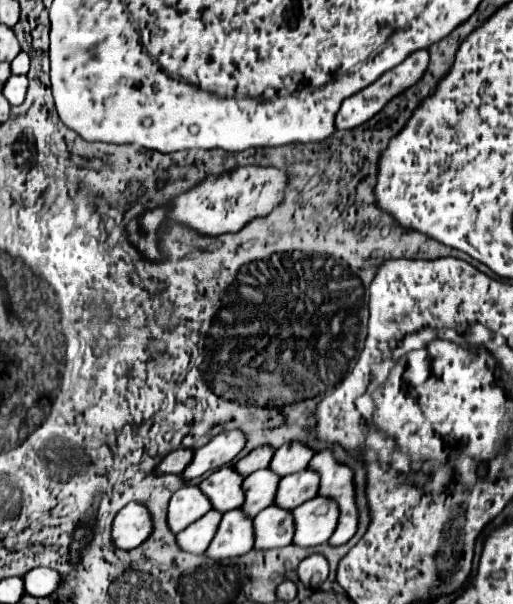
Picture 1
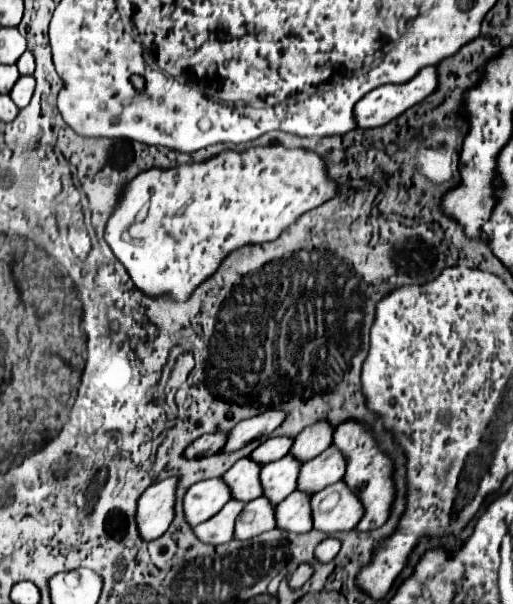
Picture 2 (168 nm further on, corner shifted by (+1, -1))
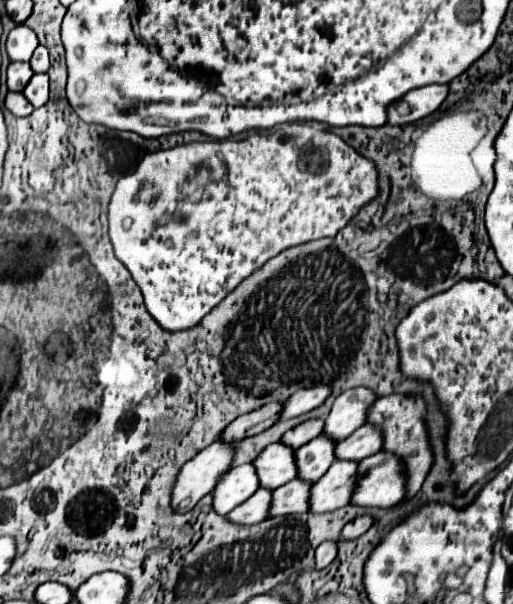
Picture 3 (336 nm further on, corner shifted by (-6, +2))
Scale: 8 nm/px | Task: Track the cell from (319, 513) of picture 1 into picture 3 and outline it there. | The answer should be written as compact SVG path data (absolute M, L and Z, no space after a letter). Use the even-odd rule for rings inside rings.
M376 453L358 463L350 505L390 509L404 497L404 467L388 453Z

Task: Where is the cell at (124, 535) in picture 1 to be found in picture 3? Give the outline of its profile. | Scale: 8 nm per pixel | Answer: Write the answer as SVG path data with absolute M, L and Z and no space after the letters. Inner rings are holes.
M212 443L202 449L194 459L184 463L170 493L170 507L176 513L188 513L204 495L212 491L212 485L222 473L230 469L232 445Z

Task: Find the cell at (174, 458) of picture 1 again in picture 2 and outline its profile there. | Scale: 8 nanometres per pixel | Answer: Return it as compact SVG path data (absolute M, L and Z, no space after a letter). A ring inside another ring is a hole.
M215 432L215 434L205 434L201 438L197 438L187 450L185 456L187 458L195 458L195 456L211 456L215 452L219 452L225 446L227 434L223 432Z

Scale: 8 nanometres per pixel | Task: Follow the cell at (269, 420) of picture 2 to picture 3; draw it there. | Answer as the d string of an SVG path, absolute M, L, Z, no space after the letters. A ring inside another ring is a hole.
M318 385L312 389L300 389L298 393L294 393L290 399L286 399L282 403L282 411L278 415L278 421L288 421L288 419L294 419L302 413L316 409L318 405L324 403L324 399L328 395L330 395L330 389L326 385Z

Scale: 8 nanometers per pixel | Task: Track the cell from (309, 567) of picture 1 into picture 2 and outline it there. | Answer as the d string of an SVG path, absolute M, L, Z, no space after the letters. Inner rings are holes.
M329 536L329 538L325 538L325 540L315 548L315 556L317 556L321 562L329 562L329 560L333 560L333 558L337 556L339 548L341 548L341 540Z

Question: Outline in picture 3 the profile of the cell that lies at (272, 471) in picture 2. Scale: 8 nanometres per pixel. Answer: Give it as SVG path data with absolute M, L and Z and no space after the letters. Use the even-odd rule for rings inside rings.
M318 435L310 443L296 449L294 451L294 461L298 469L296 477L306 483L318 481L328 471L328 467L334 463L334 457L332 457L334 445L336 443L330 441L326 435Z

